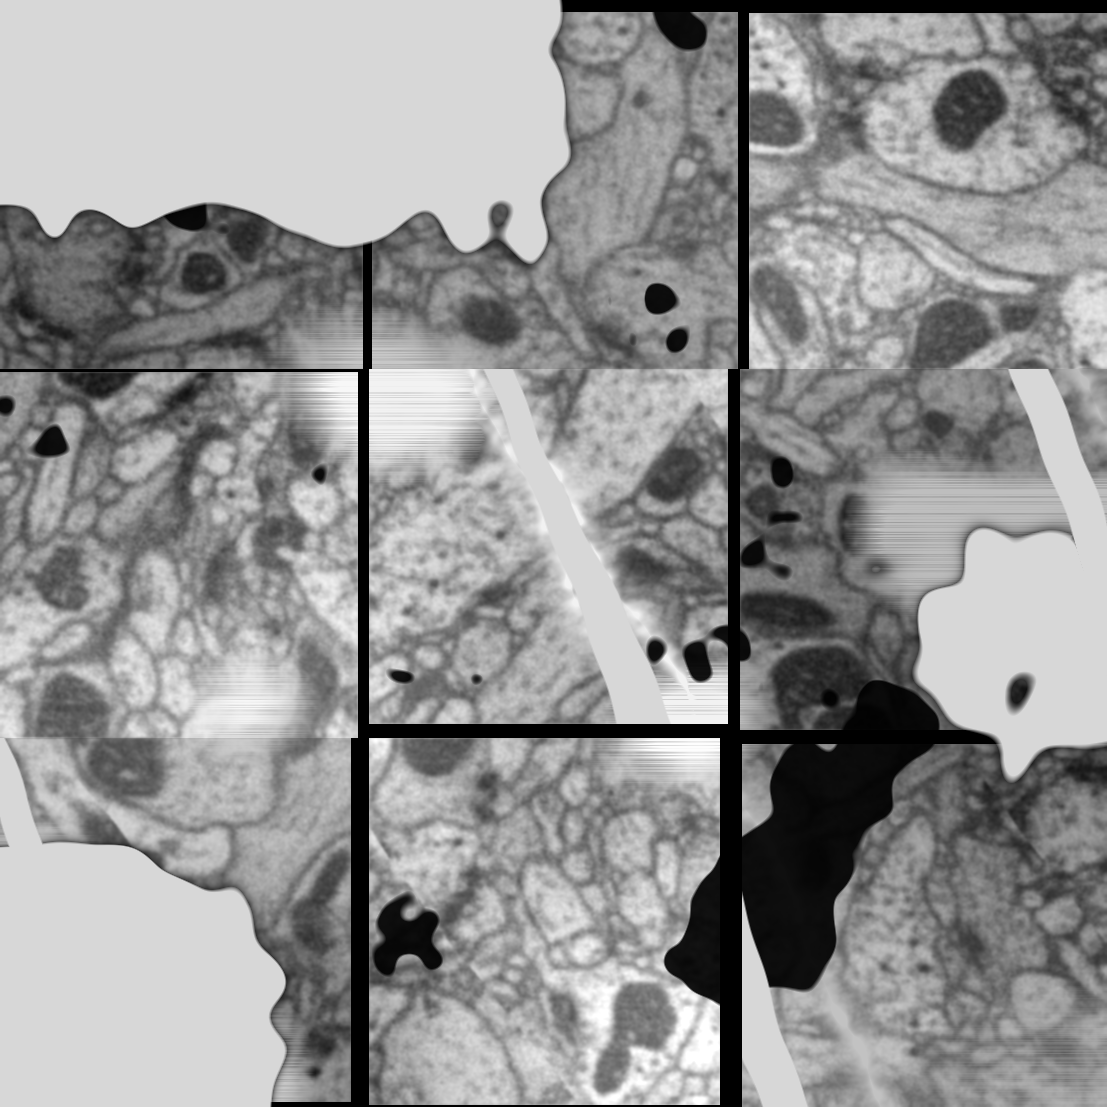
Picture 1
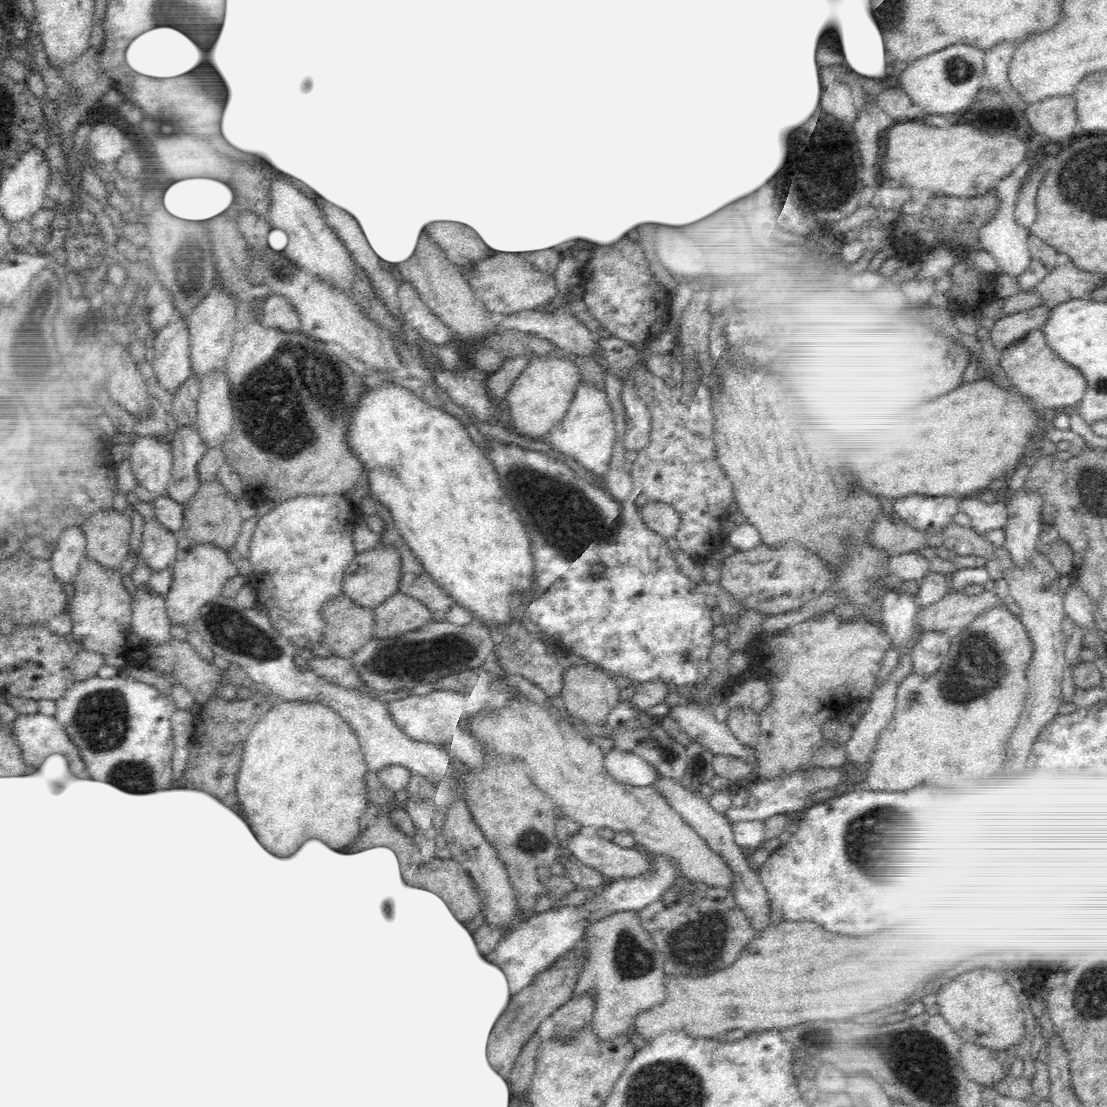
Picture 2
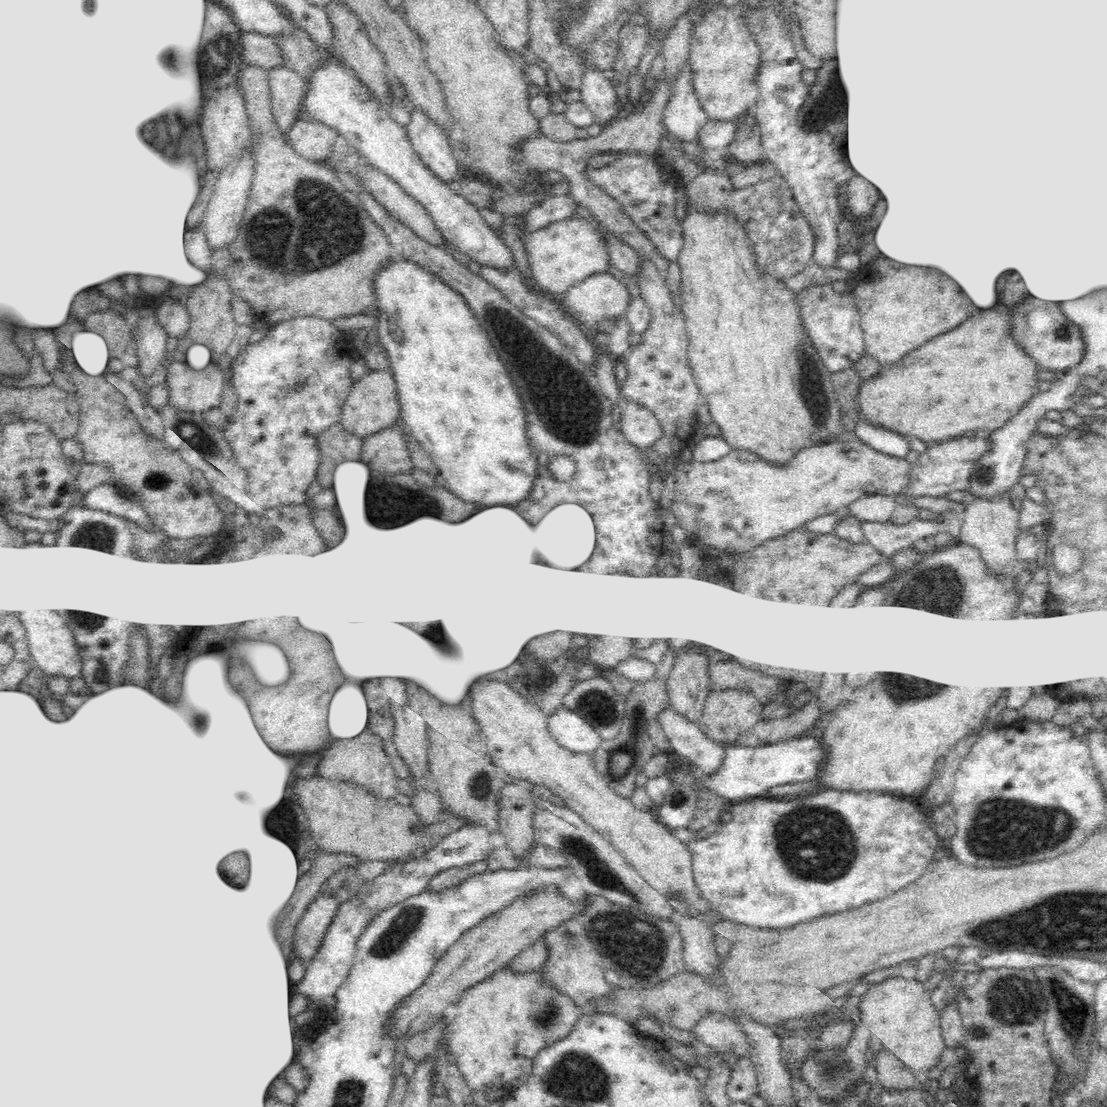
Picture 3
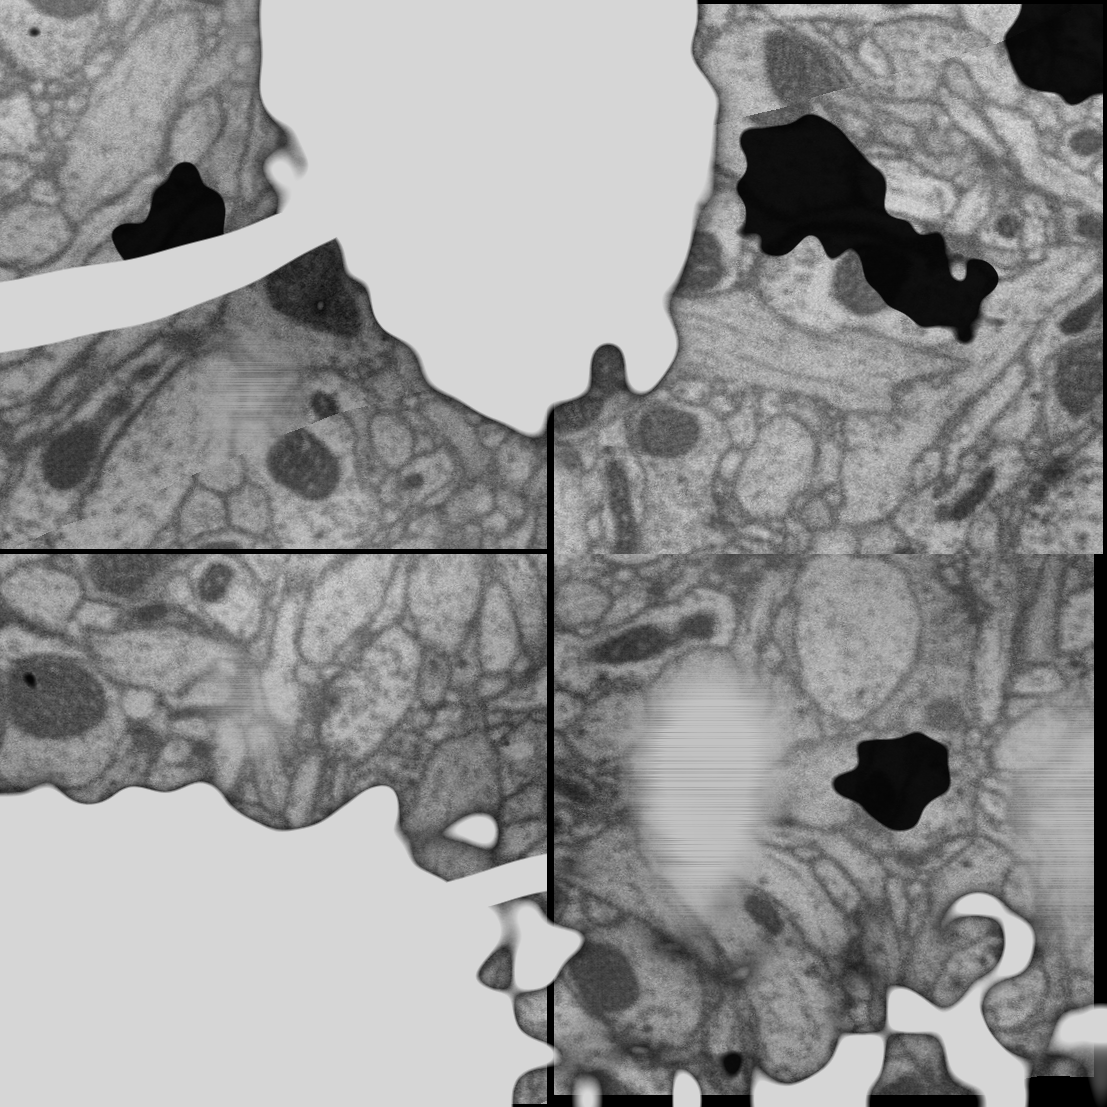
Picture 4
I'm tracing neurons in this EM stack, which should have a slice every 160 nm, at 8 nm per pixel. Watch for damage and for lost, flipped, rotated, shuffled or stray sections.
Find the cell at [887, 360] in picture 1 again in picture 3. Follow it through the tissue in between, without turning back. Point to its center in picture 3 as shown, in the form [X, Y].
[893, 1074]

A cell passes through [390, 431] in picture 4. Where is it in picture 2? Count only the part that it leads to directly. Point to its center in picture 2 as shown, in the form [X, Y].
[200, 571]

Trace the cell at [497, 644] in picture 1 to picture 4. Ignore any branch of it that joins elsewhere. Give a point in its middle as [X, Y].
[575, 602]

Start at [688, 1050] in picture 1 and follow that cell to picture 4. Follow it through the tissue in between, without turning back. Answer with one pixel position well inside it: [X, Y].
[1085, 618]

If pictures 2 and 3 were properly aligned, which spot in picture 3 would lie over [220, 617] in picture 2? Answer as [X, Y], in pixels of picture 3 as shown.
[199, 444]

